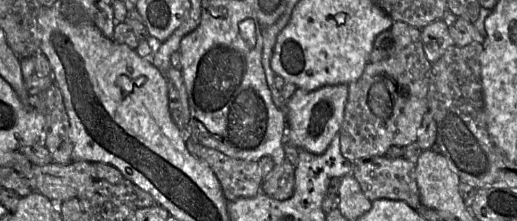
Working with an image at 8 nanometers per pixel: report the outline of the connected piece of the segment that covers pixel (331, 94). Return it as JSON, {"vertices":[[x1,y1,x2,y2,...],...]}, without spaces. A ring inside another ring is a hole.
{"vertices":[[347,84,323,86,314,91,297,88,293,96,287,101,285,109,287,141,298,149,304,149,317,155,324,153,339,132,344,119,347,100]]}

